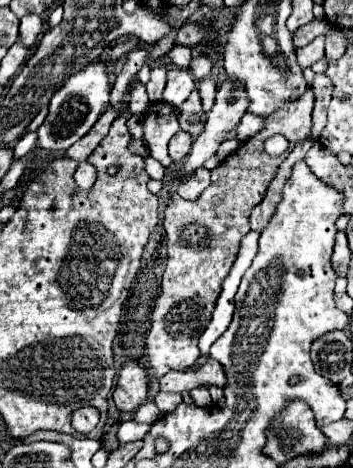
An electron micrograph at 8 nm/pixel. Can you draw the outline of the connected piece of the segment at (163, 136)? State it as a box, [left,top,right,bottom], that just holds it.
[144,104,180,168]

